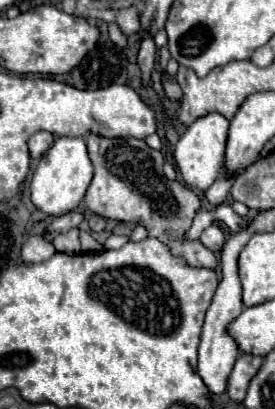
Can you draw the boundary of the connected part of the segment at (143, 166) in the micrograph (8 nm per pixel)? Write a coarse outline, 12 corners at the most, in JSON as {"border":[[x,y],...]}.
{"border":[[86,136],[98,216],[144,224],[190,266],[216,268],[184,240],[200,198],[162,174],[138,138]]}

